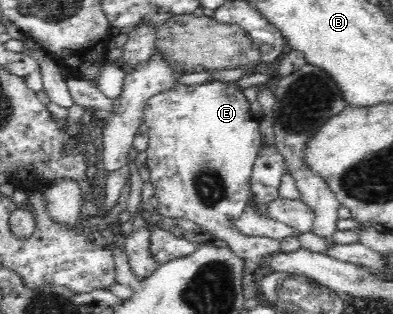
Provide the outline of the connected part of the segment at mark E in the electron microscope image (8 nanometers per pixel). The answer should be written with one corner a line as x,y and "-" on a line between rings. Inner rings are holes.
224,80
178,84
148,99
143,120
150,136
146,166
162,216
192,220
256,266
264,267
281,252
280,242
273,238
251,238
233,230
233,220
244,210
253,164
262,148
259,118
252,115
244,89

